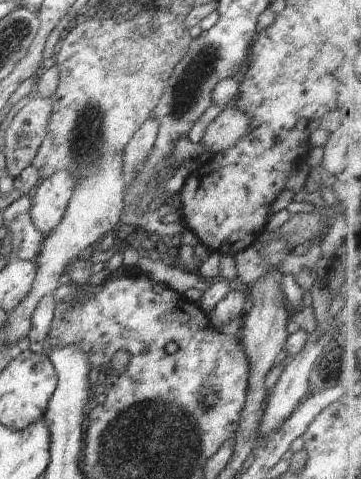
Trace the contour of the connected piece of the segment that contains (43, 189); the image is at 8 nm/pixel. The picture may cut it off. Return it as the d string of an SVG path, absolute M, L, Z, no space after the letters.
M60 171L51 177L40 179L32 197L30 216L33 225L43 236L50 234L64 218L68 201L75 184L73 176Z

